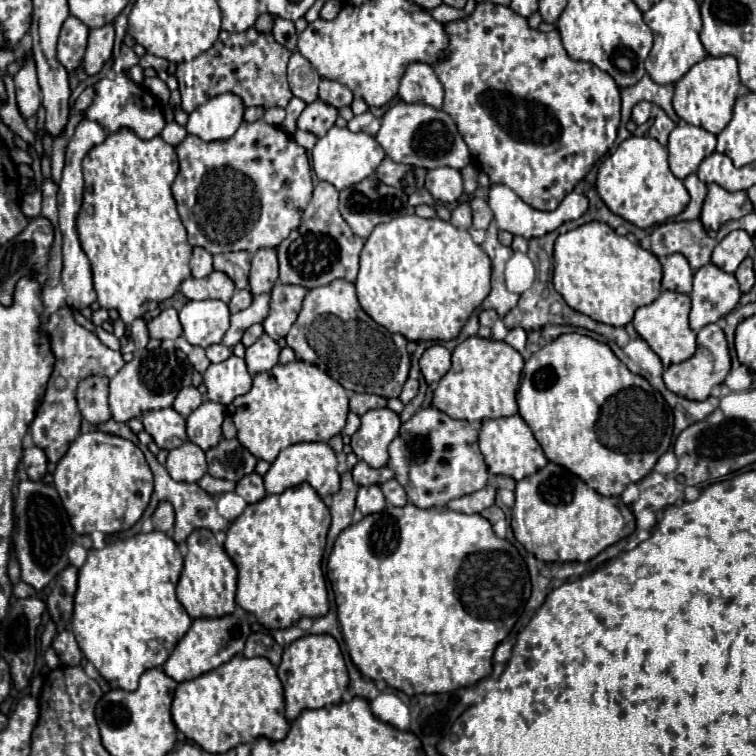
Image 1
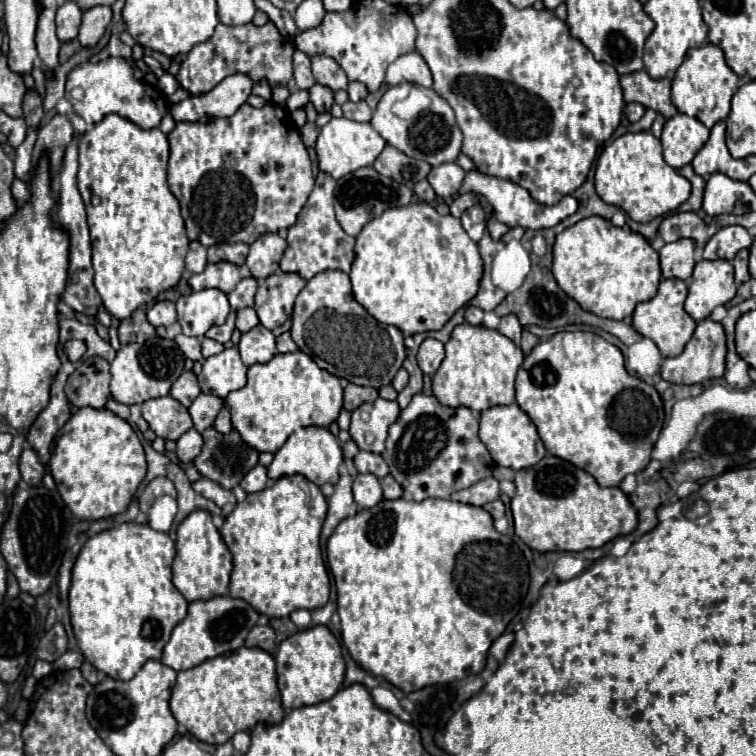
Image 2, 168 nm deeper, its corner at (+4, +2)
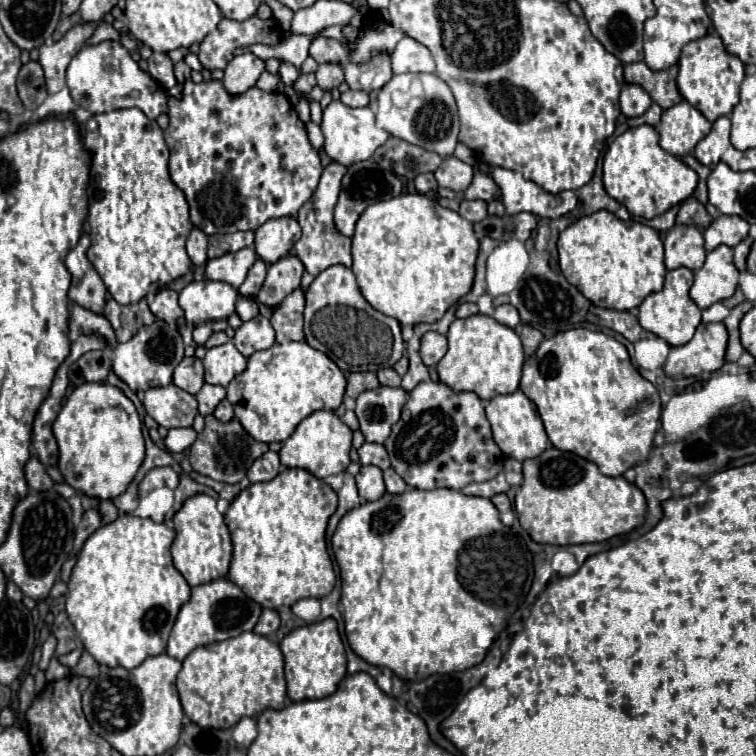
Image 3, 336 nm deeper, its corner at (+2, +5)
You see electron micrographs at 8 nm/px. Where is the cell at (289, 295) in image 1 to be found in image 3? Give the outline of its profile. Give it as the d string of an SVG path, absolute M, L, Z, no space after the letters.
M294 256L280 258L278 262L268 266L268 276L256 300L260 300L270 310L278 308L278 304L282 304L282 300L290 296L290 292L300 288L302 274L304 274L304 266L298 258Z

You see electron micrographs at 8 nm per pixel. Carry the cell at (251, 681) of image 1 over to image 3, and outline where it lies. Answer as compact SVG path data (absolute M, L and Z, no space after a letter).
M242 632L240 636L228 638L224 642L200 646L186 656L186 660L182 662L178 680L176 680L176 688L180 694L184 714L200 728L230 728L238 720L246 716L248 718L258 716L266 708L284 708L286 680L284 680L282 668L284 668L284 658L282 658L278 644L254 632Z

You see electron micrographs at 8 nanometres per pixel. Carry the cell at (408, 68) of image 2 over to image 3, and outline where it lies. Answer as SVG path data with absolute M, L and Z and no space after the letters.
M404 36L394 54L392 54L392 72L404 74L404 72L434 72L434 60L430 56L430 50L416 42L410 36Z

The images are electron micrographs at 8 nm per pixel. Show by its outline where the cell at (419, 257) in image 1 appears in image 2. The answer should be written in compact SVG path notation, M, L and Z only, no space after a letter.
M424 201L390 207L380 217L366 223L356 237L354 253L356 257L350 271L354 299L374 319L384 325L398 327L404 335L442 329L444 323L476 295L482 275L478 245L468 237L460 219L452 215L438 215L436 209Z

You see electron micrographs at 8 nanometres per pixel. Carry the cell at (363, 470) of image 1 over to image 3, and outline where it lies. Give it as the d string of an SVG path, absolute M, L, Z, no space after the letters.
M364 442L364 446L358 450L358 456L360 456L360 464L362 466L378 466L380 470L386 470L390 468L390 460L388 460L388 454L386 454L386 448L382 444L370 444L370 442Z

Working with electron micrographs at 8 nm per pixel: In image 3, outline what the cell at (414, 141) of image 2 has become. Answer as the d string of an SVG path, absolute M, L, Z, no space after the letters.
M422 74L424 82L424 98L414 98L406 108L398 108L392 104L392 92L402 88L402 76L394 76L378 94L378 112L376 112L376 126L386 130L390 136L396 136L400 140L406 140L414 146L426 148L430 152L438 152L438 156L446 158L454 154L454 148L458 144L458 112L456 102L452 96L452 90L434 74Z

